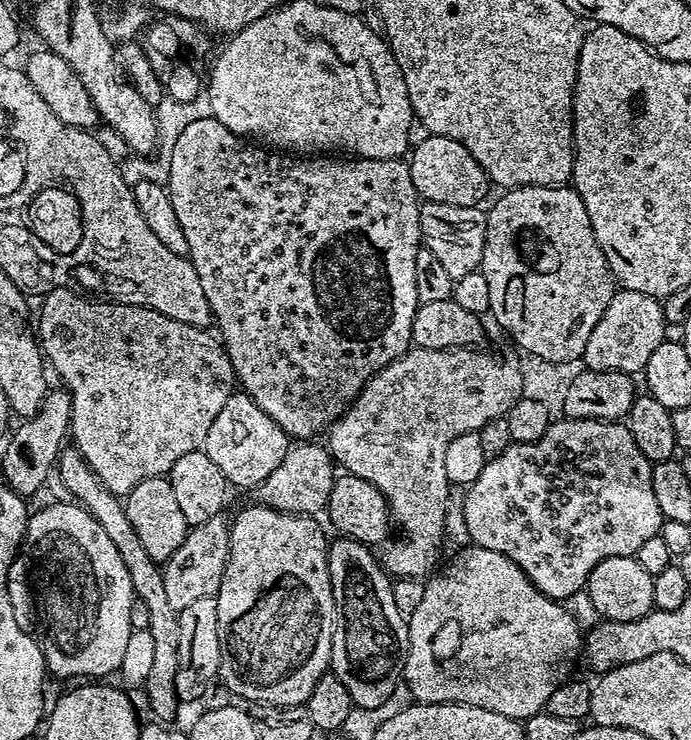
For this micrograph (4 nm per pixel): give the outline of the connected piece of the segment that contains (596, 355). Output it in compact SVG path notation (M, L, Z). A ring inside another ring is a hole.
M629 288L617 290L610 298L602 318L598 318L598 326L594 326L590 334L590 342L586 342L583 367L629 374L643 373L646 362L650 362L650 354L654 354L654 350L658 350L660 343L666 339L664 330L663 303L659 299Z

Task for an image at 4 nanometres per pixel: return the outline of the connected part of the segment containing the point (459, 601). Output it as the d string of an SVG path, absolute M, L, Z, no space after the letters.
M467 547L462 549L448 565L445 563L439 571L427 577L422 603L418 606L418 610L414 610L412 616L407 617L408 657L404 663L402 679L409 684L413 701L421 704L469 704L482 710L494 710L494 714L506 714L506 718L514 718L521 722L529 720L534 714L547 709L550 694L554 694L554 690L558 690L558 686L573 675L572 667L575 666L576 660L578 664L582 656L582 628L580 632L579 622L564 609L567 607L561 601L551 600L546 594L542 594L542 590L538 590L538 586L534 586L522 569L514 562L510 562L510 558L506 558L506 554L498 550Z

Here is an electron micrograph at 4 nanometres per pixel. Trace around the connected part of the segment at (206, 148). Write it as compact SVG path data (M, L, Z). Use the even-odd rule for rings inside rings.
M201 114L194 122L190 122L185 128L181 128L171 141L172 153L168 156L168 180L166 187L168 197L174 206L174 214L178 214L178 223L182 225L182 230L186 234L186 246L188 247L188 259L192 261L194 270L198 270L198 282L202 282L202 290L206 294L206 302L210 302L210 310L214 321L215 331L218 339L224 345L224 352L230 358L230 362L236 371L237 385L246 395L249 396L262 410L270 416L282 428L289 438L296 442L308 442L325 431L337 418L348 411L351 403L355 400L361 390L367 384L368 379L374 374L378 374L390 362L394 362L404 352L408 351L412 344L412 327L414 326L414 314L418 307L416 298L416 287L414 286L414 266L413 260L416 259L418 250L422 247L420 239L420 205L422 203L414 190L414 182L410 178L410 170L403 159L395 160L365 160L359 158L340 158L344 160L326 160L330 158L301 158L296 154L285 154L280 150L269 150L251 139L232 133L222 126L211 114Z

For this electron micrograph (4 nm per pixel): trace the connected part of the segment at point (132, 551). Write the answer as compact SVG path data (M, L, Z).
M68 446L60 453L58 461L58 476L64 483L64 488L69 492L71 499L85 508L90 515L98 518L102 530L114 542L118 549L118 555L122 557L122 563L126 571L130 573L130 582L135 599L146 602L146 610L150 610L150 622L146 629L146 635L152 639L152 661L148 664L148 673L144 676L144 692L148 695L148 708L153 712L155 719L160 722L172 722L176 711L182 707L182 701L176 692L176 675L178 674L178 630L180 629L180 613L170 601L166 599L166 582L164 581L164 570L146 554L134 526L130 526L130 518L126 518L123 499L115 496L90 470L86 458L75 446Z

